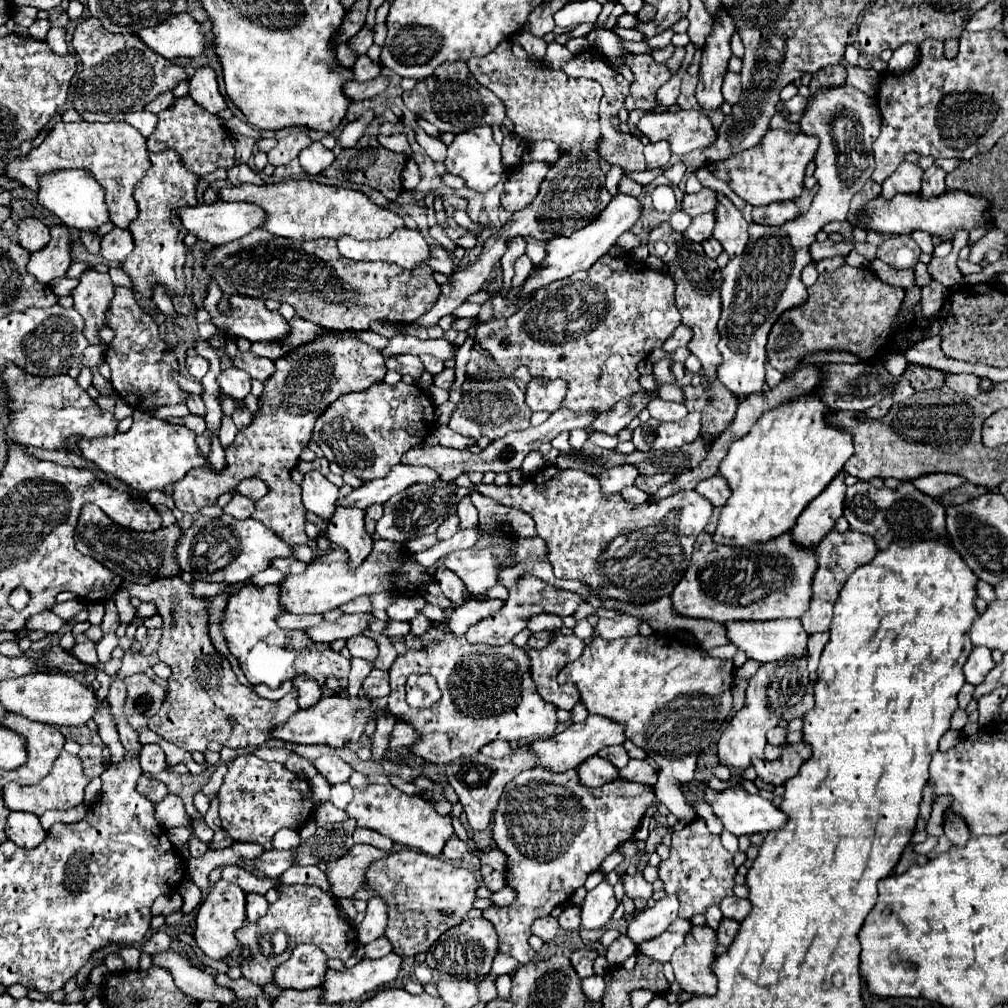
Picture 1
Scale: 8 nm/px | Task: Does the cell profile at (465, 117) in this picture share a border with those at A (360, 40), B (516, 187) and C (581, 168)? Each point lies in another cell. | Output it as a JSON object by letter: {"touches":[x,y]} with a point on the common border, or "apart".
{"A":"apart","B":"apart","C":{"touches":[486,87]}}

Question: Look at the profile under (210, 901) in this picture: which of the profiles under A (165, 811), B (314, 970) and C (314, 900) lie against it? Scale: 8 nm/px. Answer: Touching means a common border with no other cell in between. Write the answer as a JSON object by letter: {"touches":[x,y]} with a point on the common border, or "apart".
{"A":"apart","B":"apart","C":{"touches":[236,933]}}

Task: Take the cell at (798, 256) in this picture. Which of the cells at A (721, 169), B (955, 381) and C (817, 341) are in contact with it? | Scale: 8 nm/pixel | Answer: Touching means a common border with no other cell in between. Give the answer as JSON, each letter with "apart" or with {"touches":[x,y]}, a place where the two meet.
{"A":{"touches":[815,137]},"B":"apart","C":{"touches":[776,321]}}

